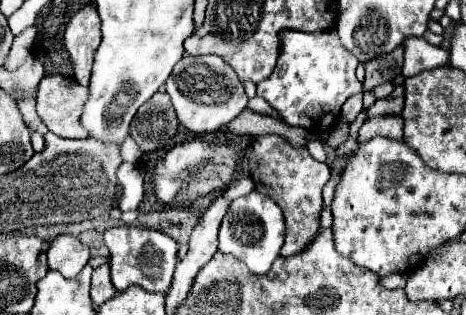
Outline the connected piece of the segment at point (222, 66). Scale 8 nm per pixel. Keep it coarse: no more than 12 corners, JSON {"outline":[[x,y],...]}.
{"outline":[[216,54],[184,56],[166,80],[178,120],[216,132],[248,104]]}

